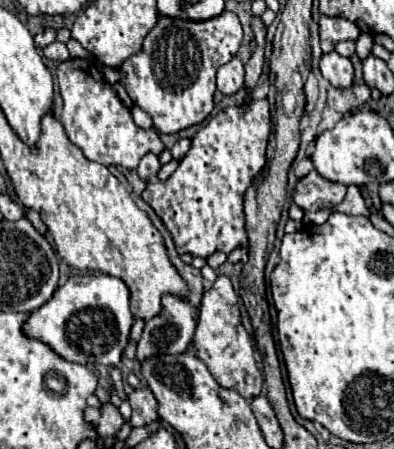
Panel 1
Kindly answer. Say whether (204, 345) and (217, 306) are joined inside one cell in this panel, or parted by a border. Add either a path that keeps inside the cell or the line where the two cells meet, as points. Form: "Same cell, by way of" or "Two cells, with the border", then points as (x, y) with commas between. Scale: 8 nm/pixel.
Same cell, by way of (205, 329)

